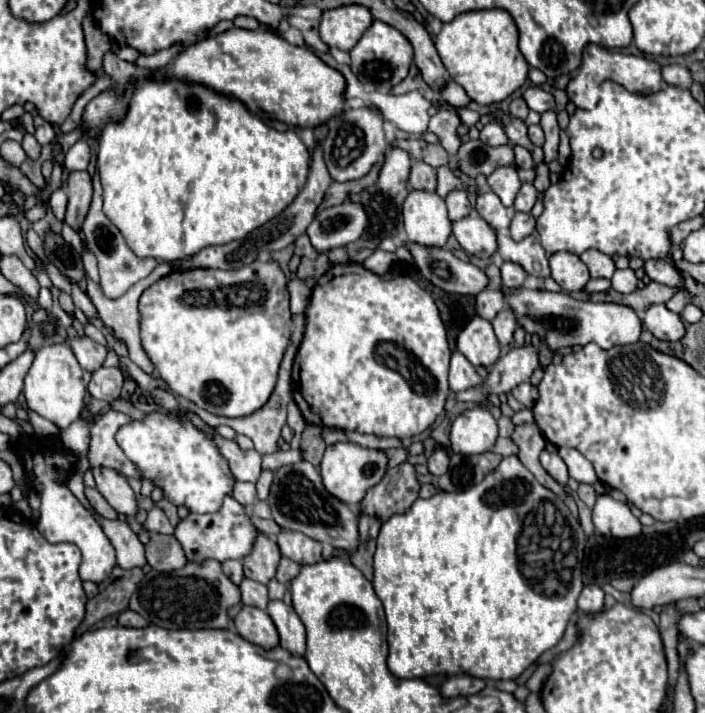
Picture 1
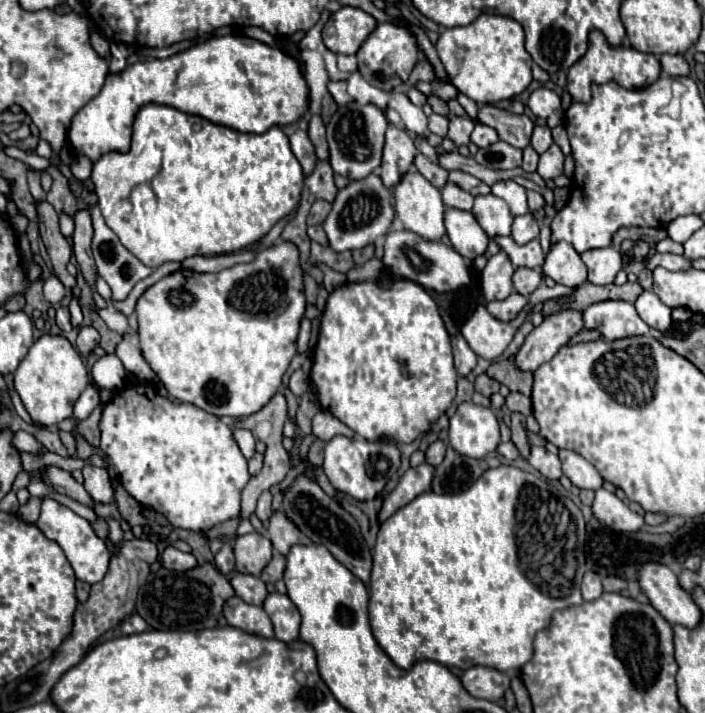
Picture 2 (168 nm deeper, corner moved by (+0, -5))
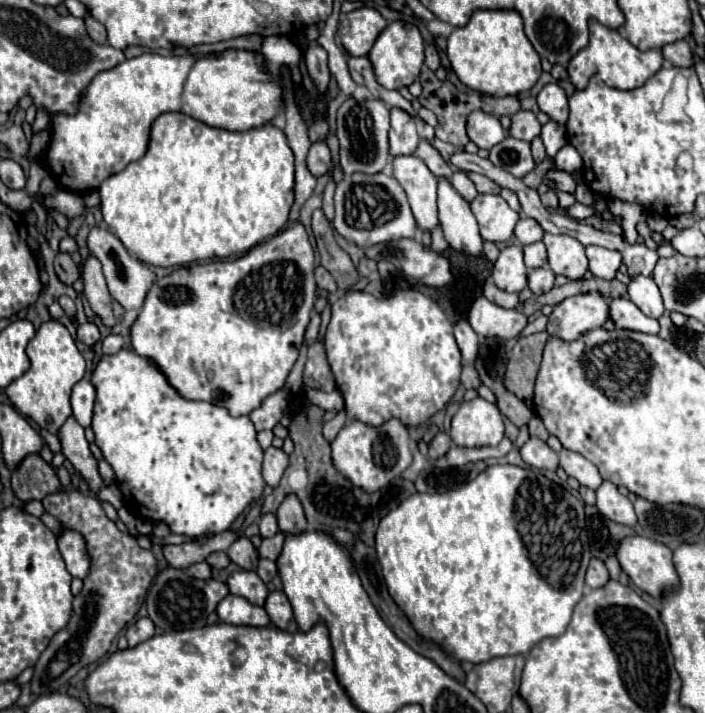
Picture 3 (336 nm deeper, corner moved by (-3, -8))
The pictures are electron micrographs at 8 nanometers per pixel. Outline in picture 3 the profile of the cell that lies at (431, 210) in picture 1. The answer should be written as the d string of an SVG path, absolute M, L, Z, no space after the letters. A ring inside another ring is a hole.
M414 155L394 157L394 179L406 191L418 229L432 233L440 223L436 211L438 179L428 171L424 161Z

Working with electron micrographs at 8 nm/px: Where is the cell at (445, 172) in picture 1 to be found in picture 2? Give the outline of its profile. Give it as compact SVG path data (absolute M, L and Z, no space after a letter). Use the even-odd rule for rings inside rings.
M453 170L453 172L449 174L449 182L461 186L463 190L467 190L467 192L473 194L473 196L477 196L477 194L489 194L489 192L491 192L491 188L489 188L485 182L477 180L475 176L471 176L471 174L467 174L467 172L461 172L461 170Z

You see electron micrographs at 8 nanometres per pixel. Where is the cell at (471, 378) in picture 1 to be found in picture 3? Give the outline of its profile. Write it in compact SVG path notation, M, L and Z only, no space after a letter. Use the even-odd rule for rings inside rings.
M462 319L462 321L458 321L454 325L454 337L456 337L456 343L460 347L462 361L474 363L476 361L476 353L478 353L478 337L472 331L472 327L468 325L468 321Z

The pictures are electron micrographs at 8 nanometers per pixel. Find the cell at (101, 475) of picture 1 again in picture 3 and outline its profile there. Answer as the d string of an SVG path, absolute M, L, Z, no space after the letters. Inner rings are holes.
M68 417L66 423L60 427L58 435L62 439L62 453L66 455L66 459L74 465L76 471L80 471L90 491L98 493L104 487L104 481L98 471L98 461L94 459L84 437L84 427L78 425L74 417Z

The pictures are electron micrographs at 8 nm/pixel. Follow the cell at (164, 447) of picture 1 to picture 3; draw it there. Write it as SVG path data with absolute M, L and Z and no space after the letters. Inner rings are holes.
M128 347L116 355L104 355L94 369L92 383L98 393L92 419L96 445L112 465L124 505L134 517L164 521L172 533L202 537L228 529L258 499L264 487L262 449L248 417L230 417L224 407L182 399L148 359Z

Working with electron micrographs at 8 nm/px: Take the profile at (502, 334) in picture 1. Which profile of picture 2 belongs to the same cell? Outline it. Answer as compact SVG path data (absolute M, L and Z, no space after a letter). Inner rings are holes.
M513 292L507 300L493 300L493 302L487 302L485 306L495 318L501 318L503 322L509 322L523 310L525 302L527 302L525 296L521 296L519 292Z

